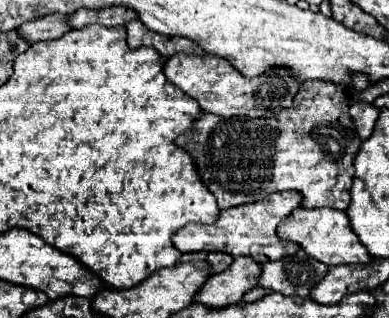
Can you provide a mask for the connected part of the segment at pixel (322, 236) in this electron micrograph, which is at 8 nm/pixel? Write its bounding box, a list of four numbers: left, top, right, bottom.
[278,209,372,265]

